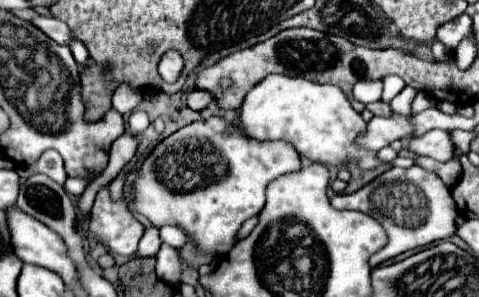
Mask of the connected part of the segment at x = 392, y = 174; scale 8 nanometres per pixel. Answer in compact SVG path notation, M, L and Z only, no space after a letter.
M421 166L411 168L391 168L371 184L363 186L355 194L335 194L331 198L333 208L337 210L359 210L375 216L389 234L389 242L383 250L371 256L371 268L377 268L381 262L391 260L407 250L415 250L427 246L435 240L443 240L455 234L455 216L457 206L451 198L451 190L429 170Z

